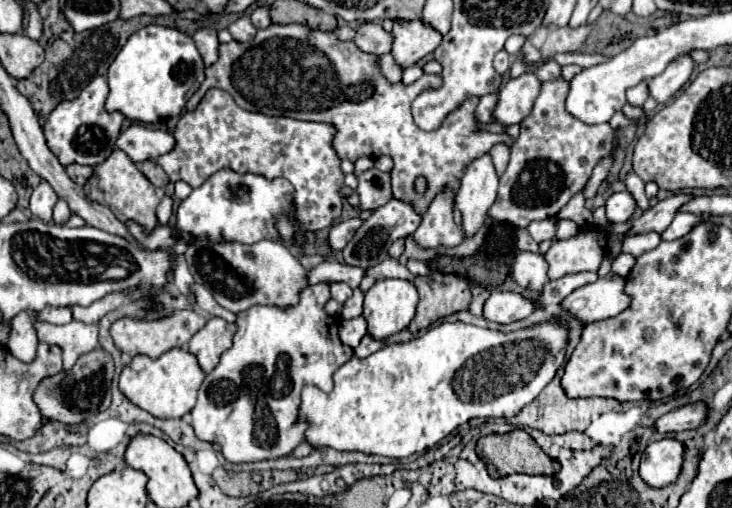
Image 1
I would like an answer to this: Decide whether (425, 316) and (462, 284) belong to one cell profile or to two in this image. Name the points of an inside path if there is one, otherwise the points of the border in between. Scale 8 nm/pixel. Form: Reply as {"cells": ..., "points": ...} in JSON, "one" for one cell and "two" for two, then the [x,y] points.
{"cells":"one","points":[[442,300]]}

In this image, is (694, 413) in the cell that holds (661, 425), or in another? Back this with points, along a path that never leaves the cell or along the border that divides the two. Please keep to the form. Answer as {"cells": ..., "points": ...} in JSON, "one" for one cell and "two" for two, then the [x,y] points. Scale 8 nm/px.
{"cells":"one","points":[[678,418]]}

